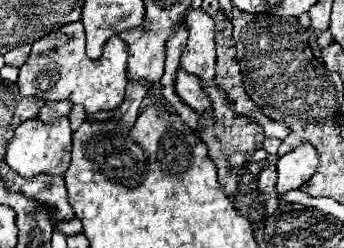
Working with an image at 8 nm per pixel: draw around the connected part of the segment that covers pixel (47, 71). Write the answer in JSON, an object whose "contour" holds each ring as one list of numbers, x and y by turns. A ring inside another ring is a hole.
{"contour":[[76,21,44,35,32,45,32,53,28,61,20,67,18,89,22,95,42,97,44,101,72,101,86,109,86,113,96,111,112,111,118,109,124,99,126,89,126,73,124,61,128,53,124,53,124,43,120,37,112,37,104,55,98,61,92,61,85,53,85,31,81,21]]}

